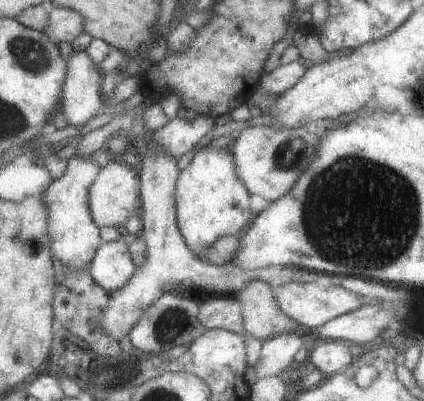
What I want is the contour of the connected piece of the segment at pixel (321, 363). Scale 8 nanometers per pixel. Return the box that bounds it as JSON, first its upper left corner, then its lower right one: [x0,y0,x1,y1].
[309,342,356,379]

